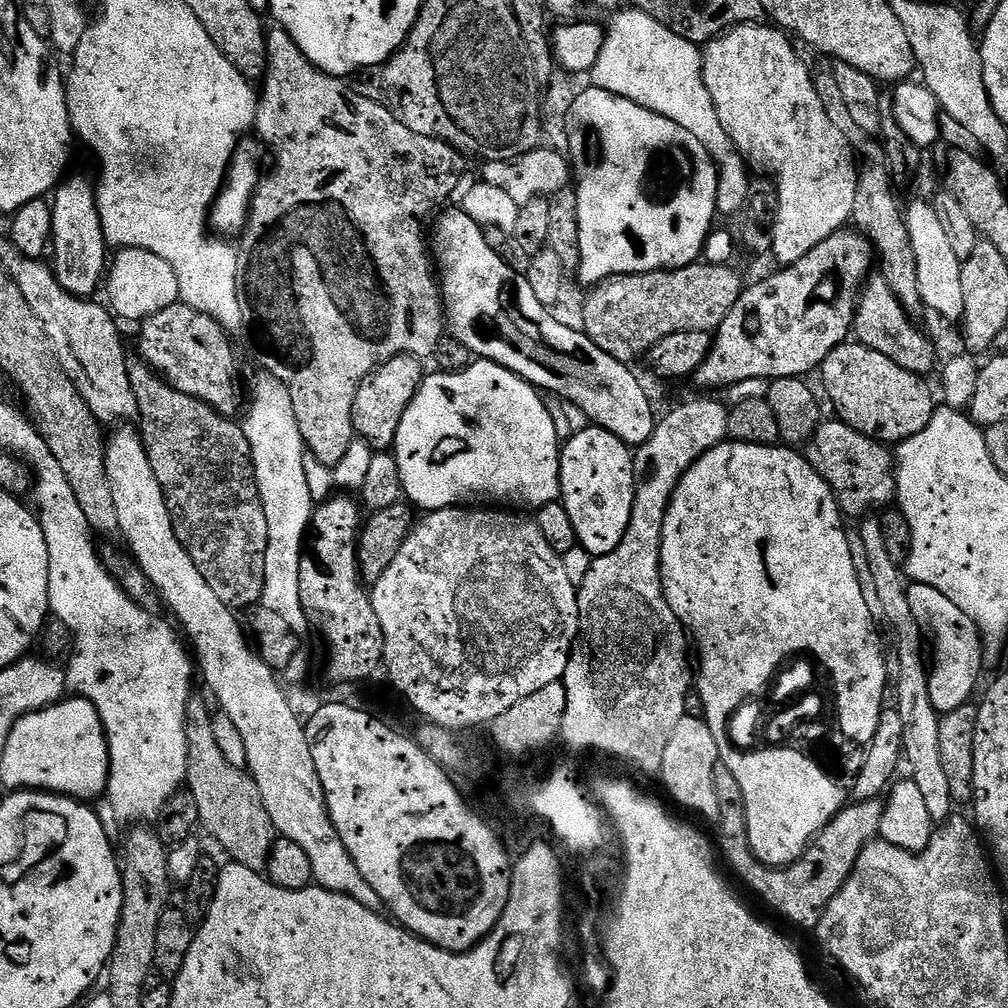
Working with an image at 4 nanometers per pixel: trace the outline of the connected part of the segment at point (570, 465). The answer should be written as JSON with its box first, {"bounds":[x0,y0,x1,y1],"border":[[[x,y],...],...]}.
{"bounds":[559,426,634,558],"border":[[[590,426],[585,432],[573,434],[563,445],[560,454],[560,495],[559,499],[566,506],[566,514],[570,514],[570,522],[574,526],[576,543],[585,548],[593,558],[610,554],[622,542],[626,534],[626,526],[630,526],[630,510],[634,510],[634,452],[618,437],[604,428]]]}

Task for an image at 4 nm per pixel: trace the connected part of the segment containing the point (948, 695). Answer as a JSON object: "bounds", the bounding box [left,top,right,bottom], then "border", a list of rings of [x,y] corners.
{"bounds":[908,584,985,714],"border":[[[908,584],[910,610],[914,610],[914,618],[918,622],[921,633],[930,645],[930,702],[934,702],[936,711],[943,714],[950,710],[958,710],[958,706],[969,703],[976,692],[976,683],[980,680],[980,672],[985,671],[984,647],[980,641],[980,632],[942,590],[934,590],[934,586]]]}

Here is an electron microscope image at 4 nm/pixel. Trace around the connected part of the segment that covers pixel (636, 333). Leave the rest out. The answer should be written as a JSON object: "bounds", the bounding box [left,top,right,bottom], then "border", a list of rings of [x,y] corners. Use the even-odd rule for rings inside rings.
{"bounds":[582,262,744,366],"border":[[[697,262],[685,268],[670,268],[658,272],[635,272],[611,276],[595,285],[592,292],[584,300],[584,324],[582,331],[598,346],[598,350],[606,350],[610,358],[629,366],[635,360],[643,361],[653,346],[662,342],[662,338],[670,338],[670,334],[678,334],[682,330],[717,331],[725,320],[735,302],[744,289],[739,274],[729,265]]]}

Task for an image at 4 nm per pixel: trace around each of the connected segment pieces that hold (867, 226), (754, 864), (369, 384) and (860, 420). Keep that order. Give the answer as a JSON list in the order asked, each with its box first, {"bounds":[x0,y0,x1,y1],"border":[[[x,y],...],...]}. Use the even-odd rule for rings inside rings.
[{"bounds":[794,39,926,317],"border":[[[797,39],[794,44],[798,58],[802,58],[802,66],[810,74],[814,82],[814,90],[818,90],[818,98],[822,102],[822,110],[826,110],[826,118],[842,133],[842,138],[850,142],[852,153],[856,156],[858,165],[858,186],[854,194],[854,210],[851,223],[855,231],[861,232],[872,241],[875,259],[878,261],[879,275],[890,286],[890,290],[907,310],[909,316],[919,317],[920,311],[925,311],[926,305],[918,288],[918,262],[914,258],[914,246],[910,242],[910,230],[904,221],[905,209],[900,208],[900,200],[896,197],[898,191],[888,164],[887,150],[883,143],[873,133],[862,130],[854,117],[850,115],[842,95],[842,89],[834,79],[834,61],[822,50],[810,46],[810,42]]]},{"bounds":[714,764,885,929],"border":[[[724,764],[714,766],[714,794],[718,794],[718,825],[720,824],[720,848],[728,859],[728,864],[769,904],[777,908],[788,920],[793,920],[800,928],[815,929],[829,902],[842,890],[846,878],[858,862],[858,854],[871,840],[880,834],[880,823],[885,801],[858,800],[845,803],[840,813],[816,835],[807,850],[786,868],[769,868],[752,853],[748,841],[748,827],[744,817],[744,799],[734,774]]]},{"bounds":[352,356,424,452],"border":[[[395,356],[377,366],[358,386],[358,394],[354,394],[352,426],[355,435],[371,449],[387,452],[395,445],[402,414],[406,414],[410,402],[414,402],[424,381],[424,364],[419,356]]]},{"bounds":[818,342,934,446],"border":[[[845,342],[839,344],[824,359],[818,369],[818,377],[824,383],[824,392],[832,403],[835,419],[846,426],[858,430],[858,434],[878,440],[885,446],[899,445],[902,440],[914,438],[930,422],[934,411],[932,392],[928,389],[929,381],[922,376],[915,376],[910,370],[902,370],[898,362],[890,362],[886,354],[878,354],[878,350],[870,350],[865,344],[859,342]]]}]

